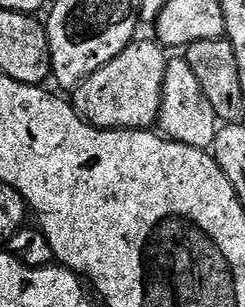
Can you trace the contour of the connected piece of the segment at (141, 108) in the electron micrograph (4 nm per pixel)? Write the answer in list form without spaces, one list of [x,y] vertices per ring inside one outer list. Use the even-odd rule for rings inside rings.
[[[153,38],[140,39],[73,88],[72,106],[87,123],[99,129],[150,129],[157,124],[168,55]]]

